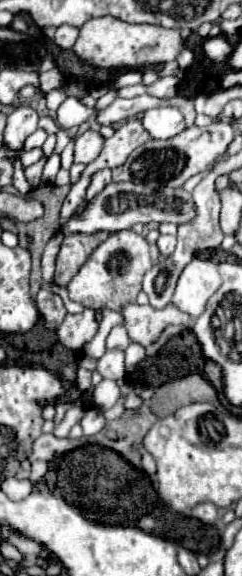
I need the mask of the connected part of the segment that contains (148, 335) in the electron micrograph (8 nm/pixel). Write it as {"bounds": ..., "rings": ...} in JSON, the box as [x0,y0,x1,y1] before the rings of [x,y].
{"bounds":[121,303,189,347],"rings":[[[129,303],[121,309],[123,325],[133,343],[149,347],[159,339],[167,325],[185,325],[189,315],[179,311],[175,305],[167,305],[165,309],[153,309],[151,305]]]}

